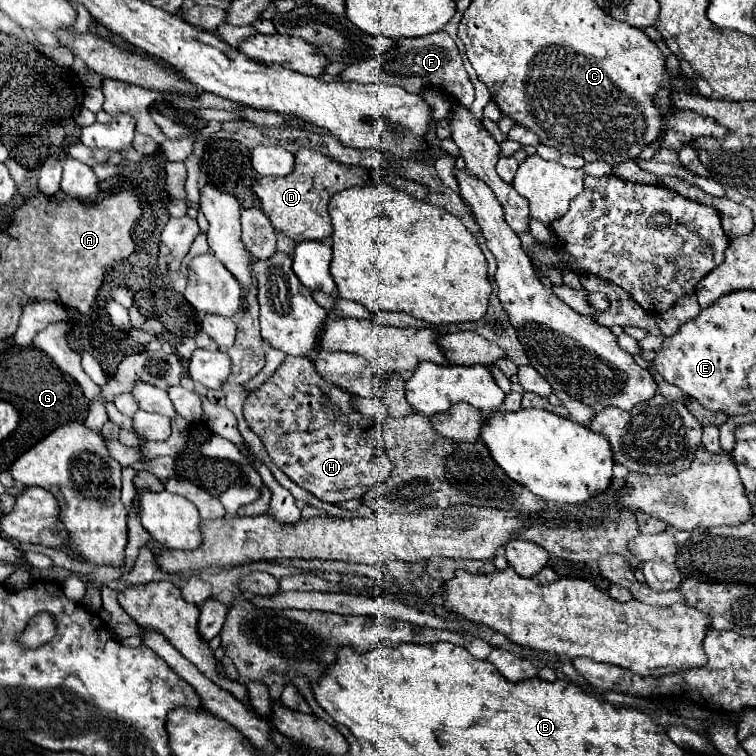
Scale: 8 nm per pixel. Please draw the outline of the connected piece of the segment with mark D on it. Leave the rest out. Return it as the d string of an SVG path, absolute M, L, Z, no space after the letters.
M300 148L296 152L296 168L288 176L258 178L254 182L254 192L262 202L272 226L296 242L304 240L326 240L332 234L332 222L328 214L328 202L336 192L352 186L366 186L370 182L370 168L348 166L332 160L330 156Z

